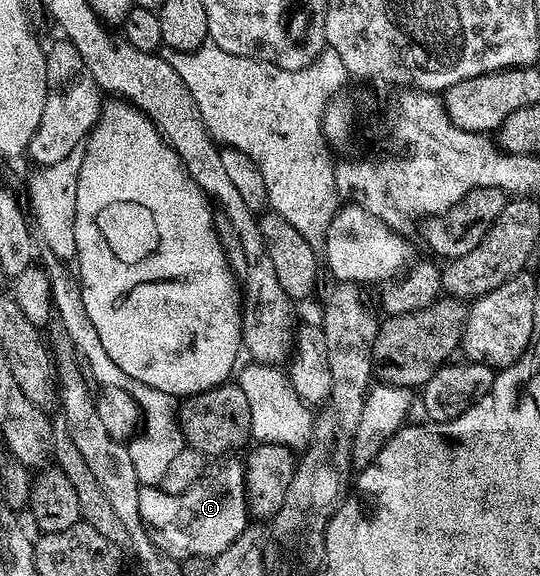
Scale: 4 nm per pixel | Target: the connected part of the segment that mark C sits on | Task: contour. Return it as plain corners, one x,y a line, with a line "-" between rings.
226,459
221,462
219,469
211,468
200,480
192,487
188,487
188,491
184,491
180,495
168,495
161,487
142,487
138,491
138,502
140,503
140,515
142,516
142,523
149,532
149,537
153,541
156,548
166,553
170,557
177,559
185,559
184,557
206,557
205,559
213,559
220,555
226,545
231,544
237,536
233,533
233,529
239,529
243,532
248,526
248,510
246,508
246,466
241,460
230,461
234,459

